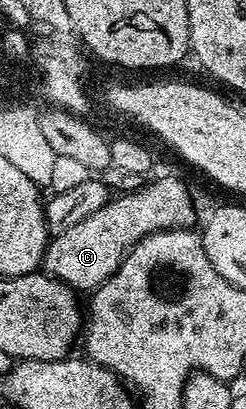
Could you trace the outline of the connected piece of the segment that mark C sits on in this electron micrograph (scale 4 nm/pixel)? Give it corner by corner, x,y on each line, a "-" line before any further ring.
168,175
153,183
145,182
136,191
109,198
108,203
102,205
98,213
90,213
86,221
78,221
78,225
51,236
42,267
47,274
62,280
77,292
91,293
114,274
118,265
122,265
135,243
159,231
191,228
195,219
192,195
182,180

